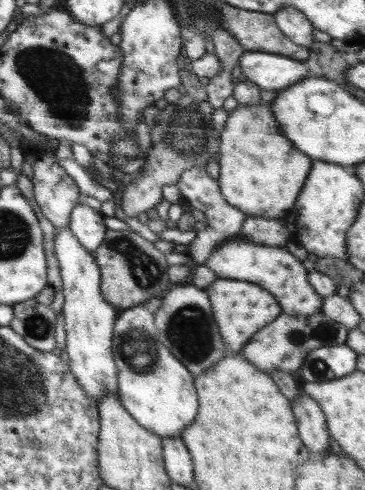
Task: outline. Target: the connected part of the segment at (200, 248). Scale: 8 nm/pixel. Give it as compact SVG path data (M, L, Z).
M188 169L188 171L183 173L181 179L179 179L179 188L185 199L185 203L191 208L203 211L205 214L204 222L207 223L207 230L197 233L195 240L188 245L187 252L191 256L191 259L193 259L194 264L201 266L211 256L211 252L215 250L217 244L221 244L241 232L241 226L248 218L248 215L243 213L241 209L237 209L225 201L218 181L209 176L208 169Z

